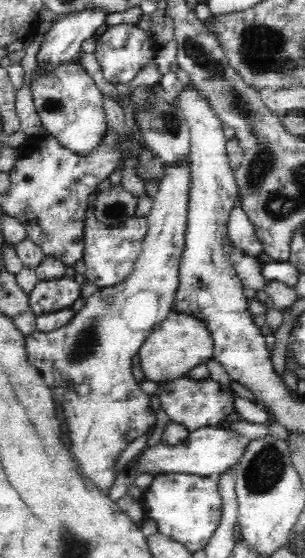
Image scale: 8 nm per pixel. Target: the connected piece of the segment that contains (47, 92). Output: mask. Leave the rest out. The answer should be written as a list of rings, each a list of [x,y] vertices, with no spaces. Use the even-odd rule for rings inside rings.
[[[74,61],[58,65],[39,65],[34,68],[31,85],[32,98],[40,120],[47,131],[63,148],[75,153],[89,153],[100,142],[107,128],[104,96],[83,66]]]

